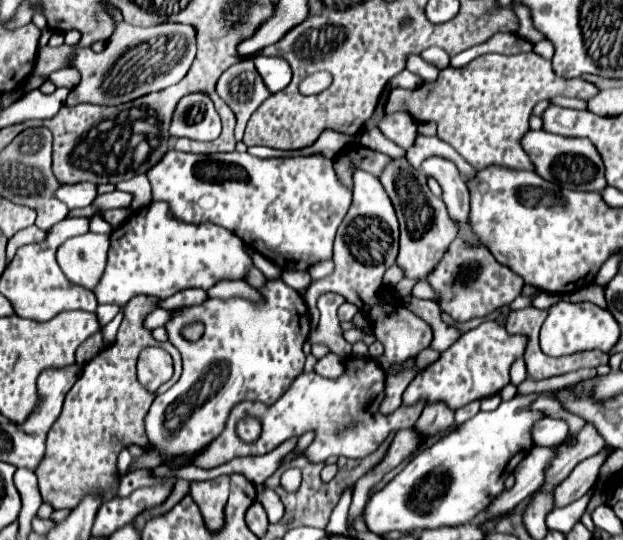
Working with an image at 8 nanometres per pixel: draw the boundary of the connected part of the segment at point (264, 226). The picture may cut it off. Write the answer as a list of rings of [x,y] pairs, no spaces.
[[[167,150],[165,156],[147,172],[147,178],[153,188],[153,200],[165,200],[177,218],[193,224],[219,224],[241,236],[245,244],[261,252],[281,270],[309,270],[313,264],[329,260],[333,256],[331,248],[335,232],[351,204],[351,190],[339,182],[333,160],[323,156],[261,160],[239,152],[189,154]]]

